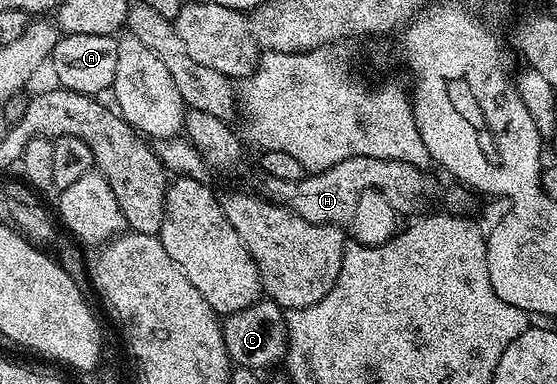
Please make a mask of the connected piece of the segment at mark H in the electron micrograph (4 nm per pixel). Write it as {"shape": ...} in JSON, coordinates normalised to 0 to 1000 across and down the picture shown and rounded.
{"shape":[[[632,406],[625,417],[610,417],[610,427],[596,427],[596,438],[551,451],[537,474],[478,464],[474,505],[485,523],[531,552],[531,563],[560,583],[614,594],[632,573],[646,510],[662,495],[673,495],[689,510],[697,531],[722,563],[740,555],[749,536],[776,523],[786,505],[786,474],[765,451],[772,448],[731,422]]]}

